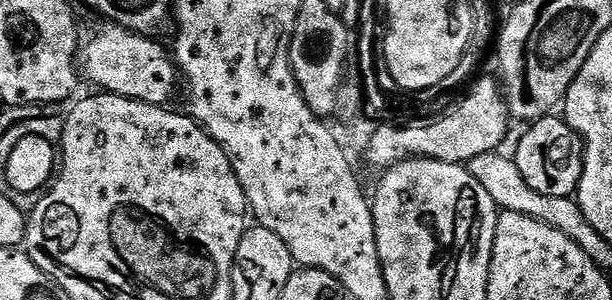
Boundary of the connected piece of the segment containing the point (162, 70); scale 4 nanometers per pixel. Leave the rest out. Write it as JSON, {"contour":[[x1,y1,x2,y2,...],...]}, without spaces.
{"contour":[[111,22,103,25,105,28,101,32,96,32,92,37,83,41,82,47,78,52,78,68,81,73,84,72,97,84,97,89,113,96,125,96,131,100,141,100,147,104,159,104,161,106,169,103,175,92,178,92,178,69,174,63,173,57,156,41,151,35,143,32,132,32,120,24]]}

